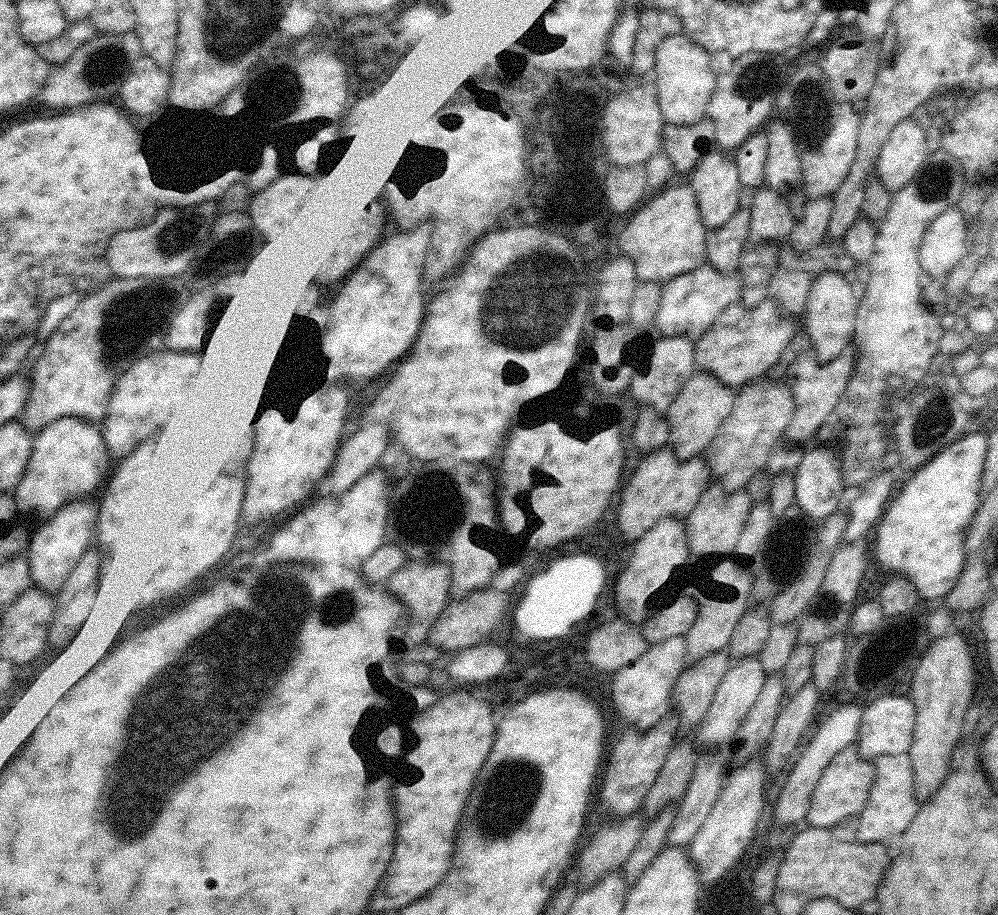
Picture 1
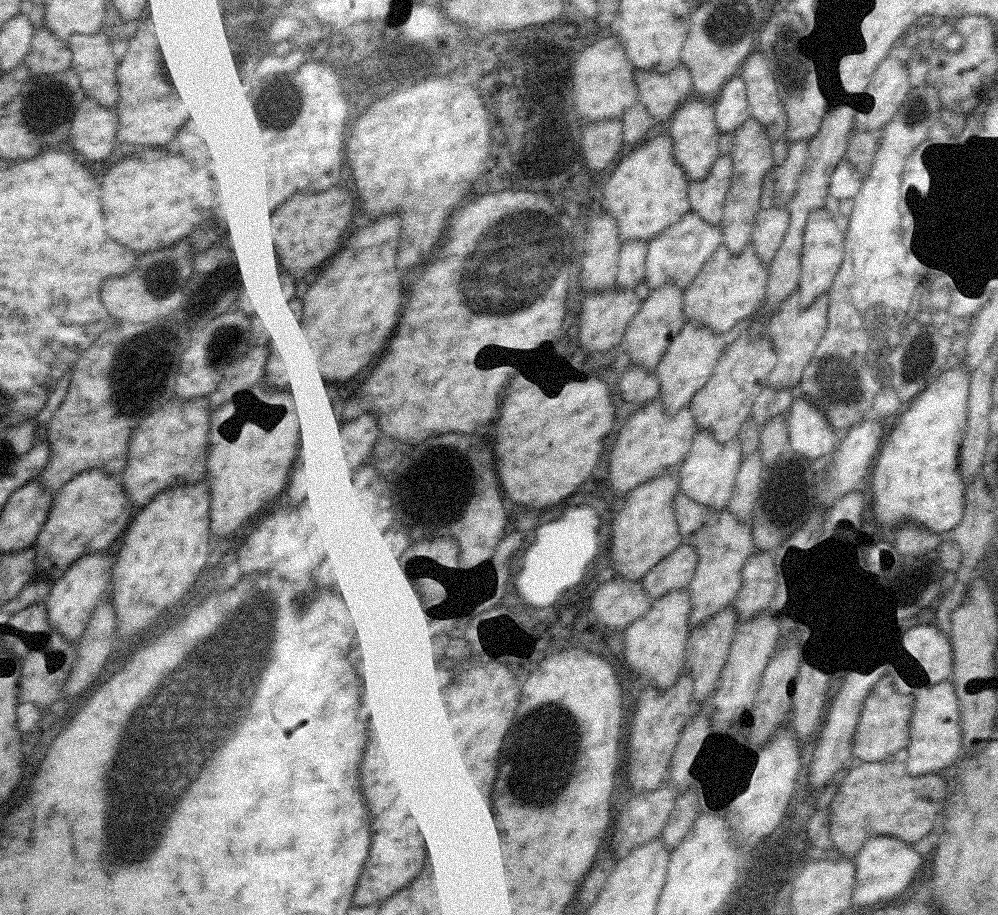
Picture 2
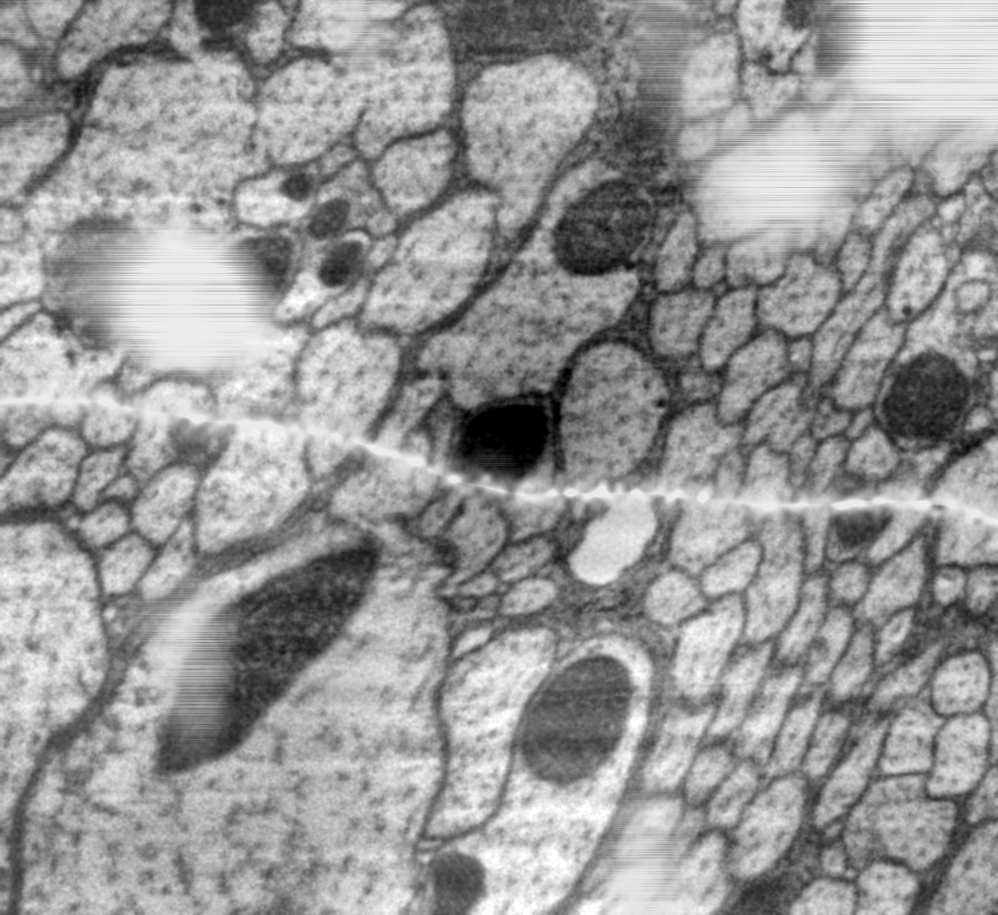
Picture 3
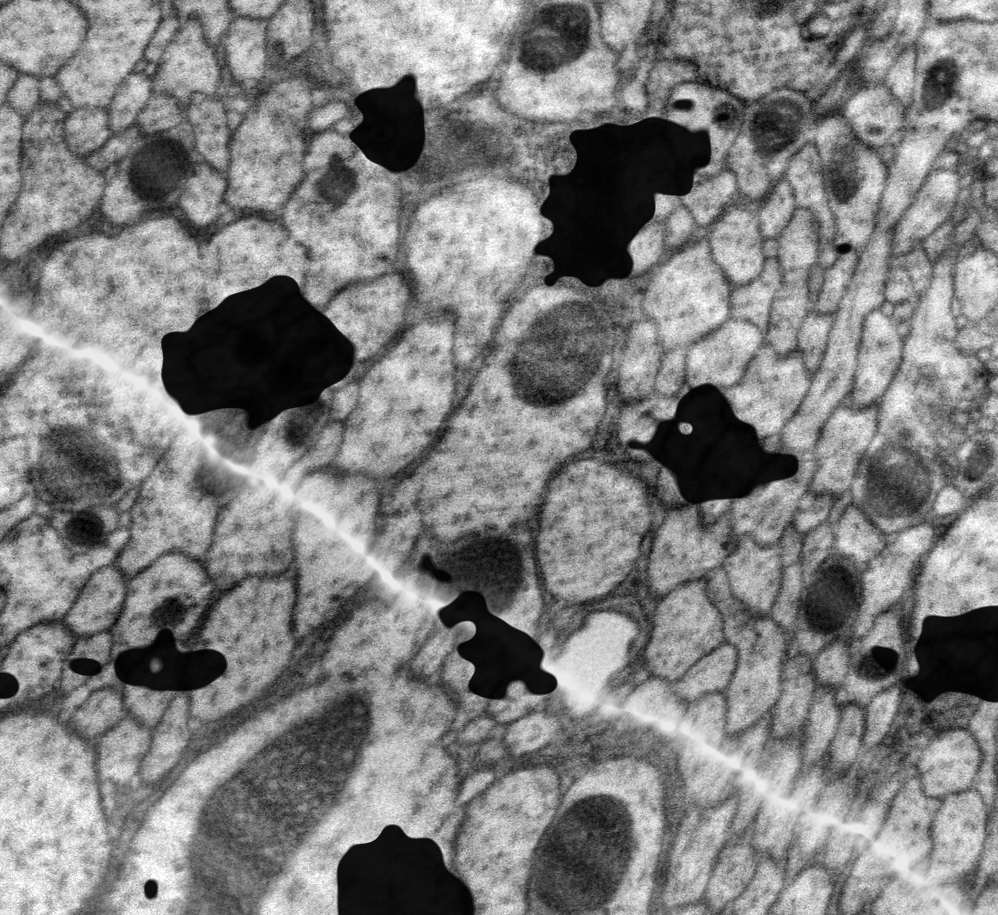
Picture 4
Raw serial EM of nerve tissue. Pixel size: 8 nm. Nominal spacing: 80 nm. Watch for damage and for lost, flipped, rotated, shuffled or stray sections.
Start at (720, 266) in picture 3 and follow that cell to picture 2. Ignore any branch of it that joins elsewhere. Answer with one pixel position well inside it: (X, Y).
(631, 274)

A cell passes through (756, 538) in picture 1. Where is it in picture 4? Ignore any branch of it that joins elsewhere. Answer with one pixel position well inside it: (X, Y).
(785, 611)

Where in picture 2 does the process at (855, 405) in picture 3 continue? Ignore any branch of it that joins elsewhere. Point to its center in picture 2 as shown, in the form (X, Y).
(794, 334)

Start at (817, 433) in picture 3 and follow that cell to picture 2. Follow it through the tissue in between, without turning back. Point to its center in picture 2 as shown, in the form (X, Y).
(772, 401)

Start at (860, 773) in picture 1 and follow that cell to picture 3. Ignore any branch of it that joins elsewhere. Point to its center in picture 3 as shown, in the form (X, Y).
(908, 750)

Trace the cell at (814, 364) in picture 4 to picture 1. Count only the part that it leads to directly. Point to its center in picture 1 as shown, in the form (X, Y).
(790, 288)

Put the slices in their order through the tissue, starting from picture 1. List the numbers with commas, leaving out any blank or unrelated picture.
1, 2, 4, 3

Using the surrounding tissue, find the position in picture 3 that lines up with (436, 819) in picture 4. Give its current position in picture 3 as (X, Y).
(436, 663)

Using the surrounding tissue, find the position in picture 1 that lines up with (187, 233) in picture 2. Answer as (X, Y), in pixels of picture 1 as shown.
(205, 203)

